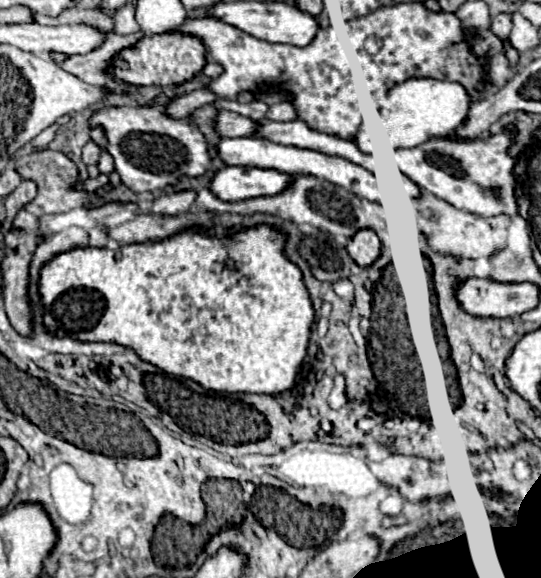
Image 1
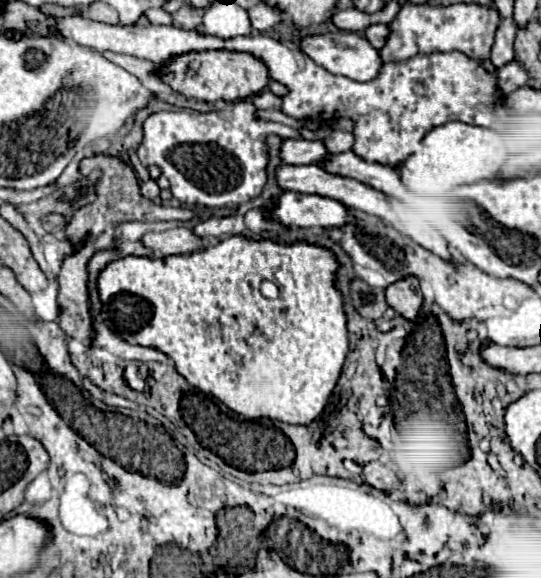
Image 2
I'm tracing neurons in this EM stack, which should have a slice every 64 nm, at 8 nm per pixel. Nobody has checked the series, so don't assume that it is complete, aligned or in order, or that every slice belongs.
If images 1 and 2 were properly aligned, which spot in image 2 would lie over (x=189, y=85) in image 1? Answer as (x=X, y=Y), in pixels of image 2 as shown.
(x=253, y=103)

